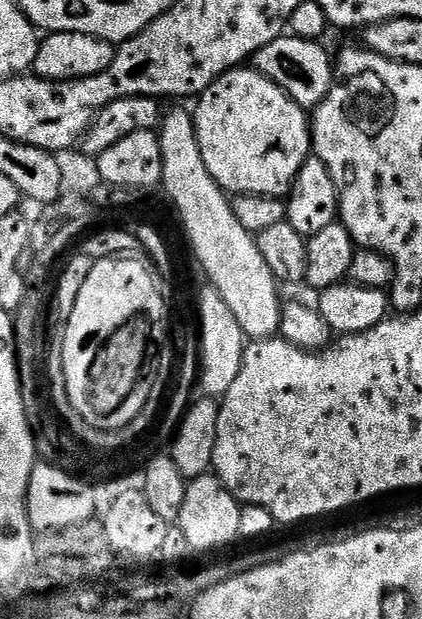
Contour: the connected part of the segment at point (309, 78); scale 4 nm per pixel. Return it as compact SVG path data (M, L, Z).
M283 35L272 39L268 47L260 47L260 51L252 58L253 68L263 73L272 83L276 83L297 103L300 108L313 111L328 95L334 85L334 66L332 53L318 41L309 41L303 37Z

